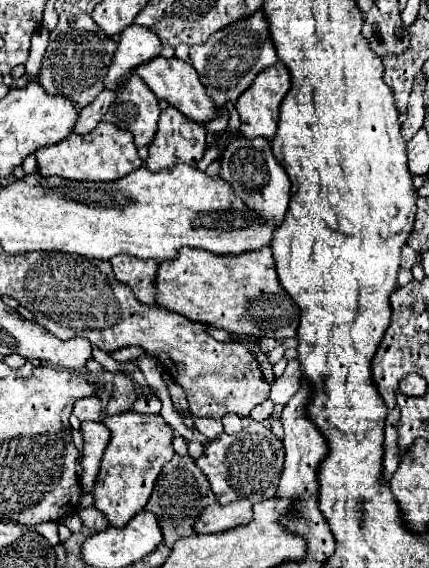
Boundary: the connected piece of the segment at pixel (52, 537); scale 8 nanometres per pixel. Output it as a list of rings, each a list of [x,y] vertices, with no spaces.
[[[44,523],[44,525],[38,525],[36,531],[46,537],[52,545],[58,545],[60,539],[58,539],[58,523]]]

